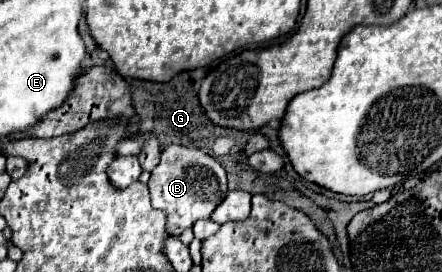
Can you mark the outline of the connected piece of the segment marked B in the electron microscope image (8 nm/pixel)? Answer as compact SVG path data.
M171 144L163 150L161 162L149 178L151 202L167 214L167 228L171 236L179 236L201 218L211 218L213 210L227 196L227 178L223 166L199 148Z

